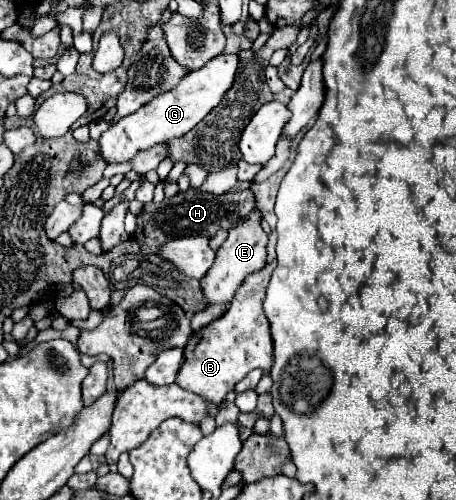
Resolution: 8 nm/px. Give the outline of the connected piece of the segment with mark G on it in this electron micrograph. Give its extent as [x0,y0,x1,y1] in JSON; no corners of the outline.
[100,55,238,163]

